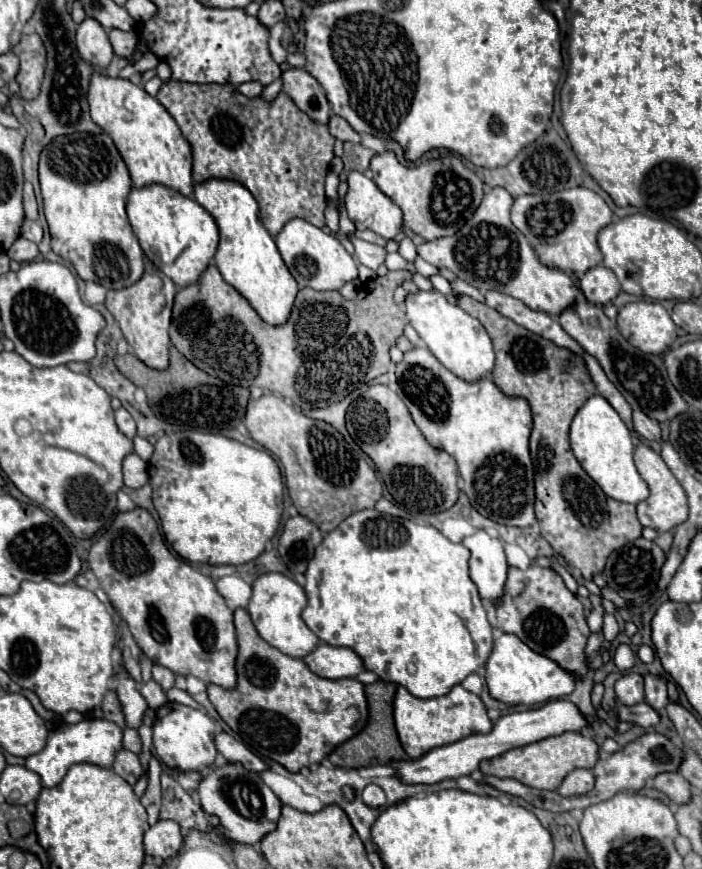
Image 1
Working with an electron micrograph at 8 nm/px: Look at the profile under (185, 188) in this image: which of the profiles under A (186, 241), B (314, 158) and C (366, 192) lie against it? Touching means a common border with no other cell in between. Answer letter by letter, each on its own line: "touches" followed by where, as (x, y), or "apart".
A: touches (165, 186)
B: touches (181, 134)
C: apart

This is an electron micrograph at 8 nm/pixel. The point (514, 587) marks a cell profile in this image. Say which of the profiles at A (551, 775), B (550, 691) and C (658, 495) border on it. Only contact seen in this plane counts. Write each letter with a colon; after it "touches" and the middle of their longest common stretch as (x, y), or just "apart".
A: apart
B: touches (541, 653)
C: apart

